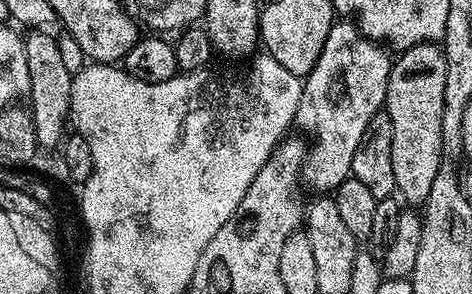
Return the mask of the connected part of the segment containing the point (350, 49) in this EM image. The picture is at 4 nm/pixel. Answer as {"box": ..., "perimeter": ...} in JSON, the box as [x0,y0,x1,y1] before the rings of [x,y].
{"box":[294,21,393,192],"perimeter":[[[333,21],[314,68],[303,79],[302,100],[298,100],[298,112],[294,123],[295,129],[305,130],[300,132],[310,139],[310,145],[304,156],[302,182],[307,189],[309,186],[310,189],[316,190],[312,192],[335,192],[350,177],[354,152],[362,140],[362,132],[366,132],[366,124],[370,124],[372,117],[384,110],[386,88],[393,63],[393,59],[390,54],[388,58],[387,53],[389,54],[389,51],[381,43],[366,37],[357,28],[355,21]]]}

